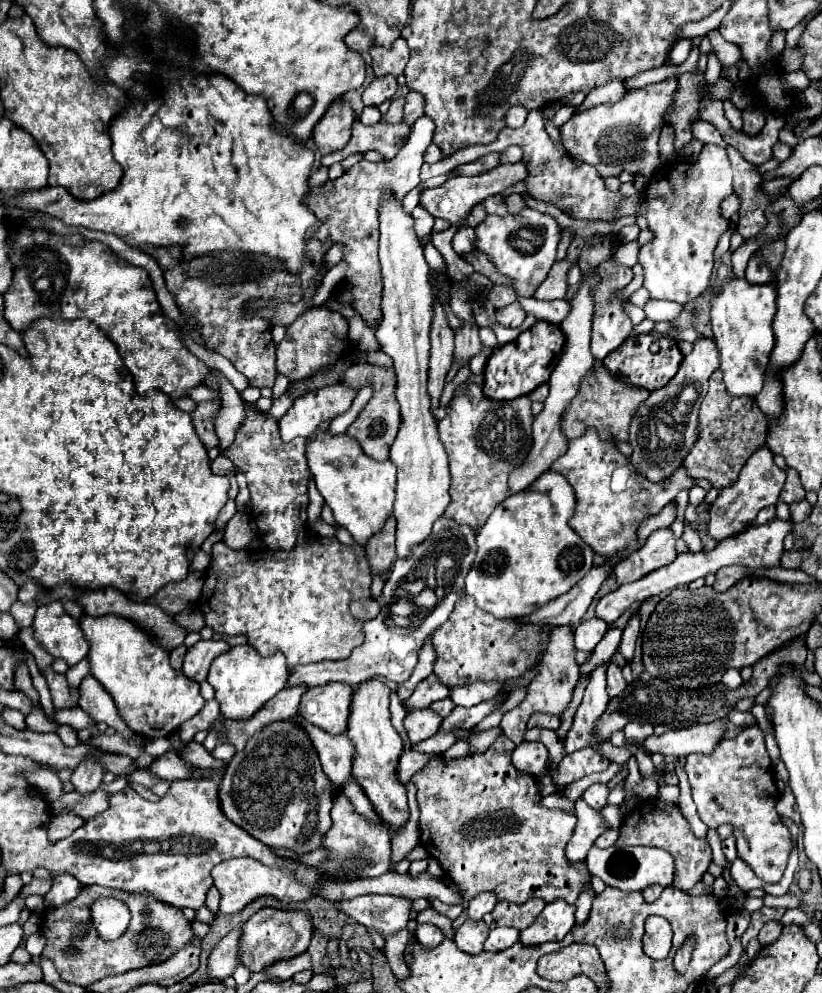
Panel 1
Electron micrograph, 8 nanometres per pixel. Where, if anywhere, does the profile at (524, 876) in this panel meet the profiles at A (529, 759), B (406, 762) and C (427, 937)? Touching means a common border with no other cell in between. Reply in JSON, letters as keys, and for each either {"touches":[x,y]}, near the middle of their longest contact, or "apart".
{"A":{"touches":[517,769]},"B":{"touches":[423,767]},"C":"apart"}

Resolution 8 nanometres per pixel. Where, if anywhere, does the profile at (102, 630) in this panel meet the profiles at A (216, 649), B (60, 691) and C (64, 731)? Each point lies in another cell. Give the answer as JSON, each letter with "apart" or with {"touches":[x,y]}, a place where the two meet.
{"A":{"touches":[189,677]},"B":"apart","C":"apart"}

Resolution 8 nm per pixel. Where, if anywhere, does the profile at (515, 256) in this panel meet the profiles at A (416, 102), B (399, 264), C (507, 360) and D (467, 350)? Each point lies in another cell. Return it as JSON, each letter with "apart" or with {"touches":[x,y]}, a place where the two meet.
{"A":"apart","B":"apart","C":"apart","D":"apart"}

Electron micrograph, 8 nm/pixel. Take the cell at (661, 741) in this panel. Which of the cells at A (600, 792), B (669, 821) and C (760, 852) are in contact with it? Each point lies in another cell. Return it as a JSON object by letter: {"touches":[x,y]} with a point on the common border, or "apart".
{"A":"apart","B":"apart","C":{"touches":[706,753]}}

